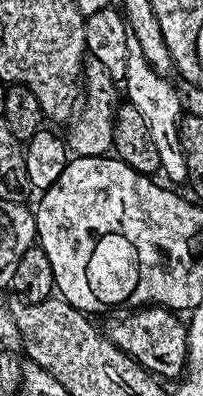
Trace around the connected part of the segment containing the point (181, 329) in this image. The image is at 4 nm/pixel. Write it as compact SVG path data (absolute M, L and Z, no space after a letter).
M146 306L130 311L122 320L107 328L109 341L123 350L132 360L139 362L158 378L180 377L187 358L187 324L178 313L168 308Z

